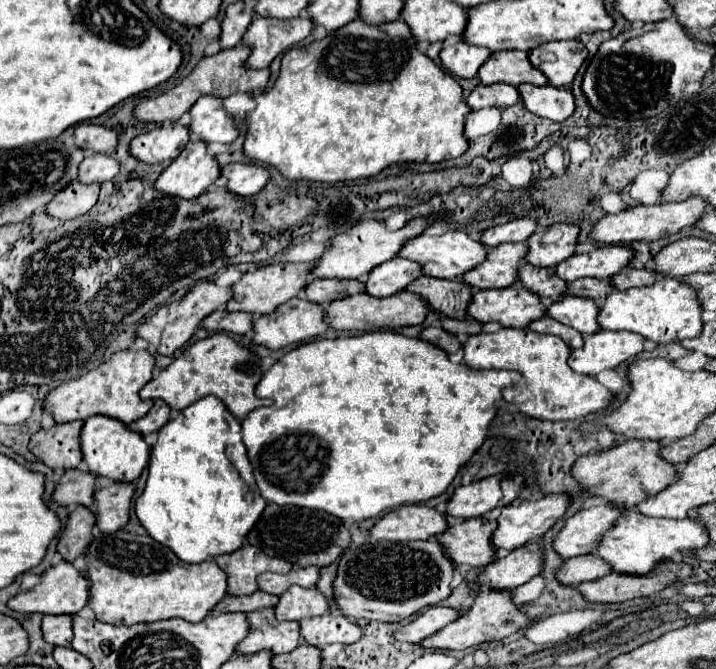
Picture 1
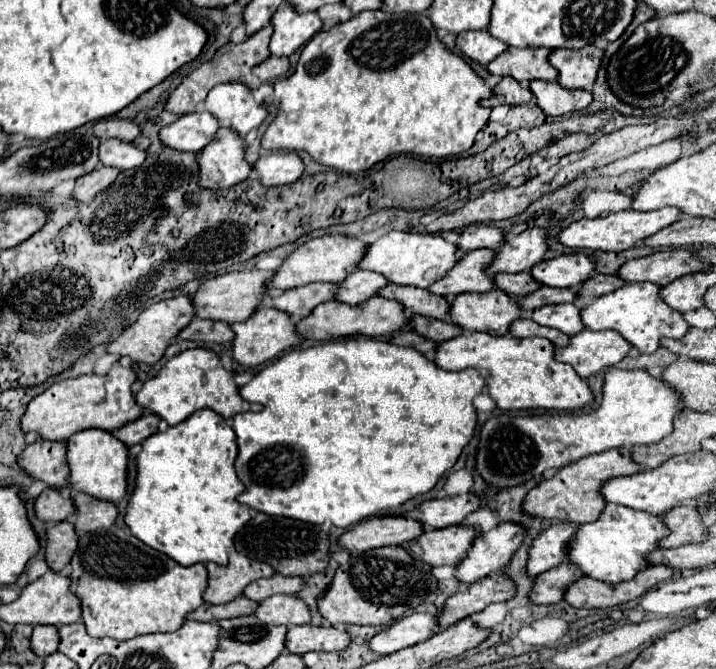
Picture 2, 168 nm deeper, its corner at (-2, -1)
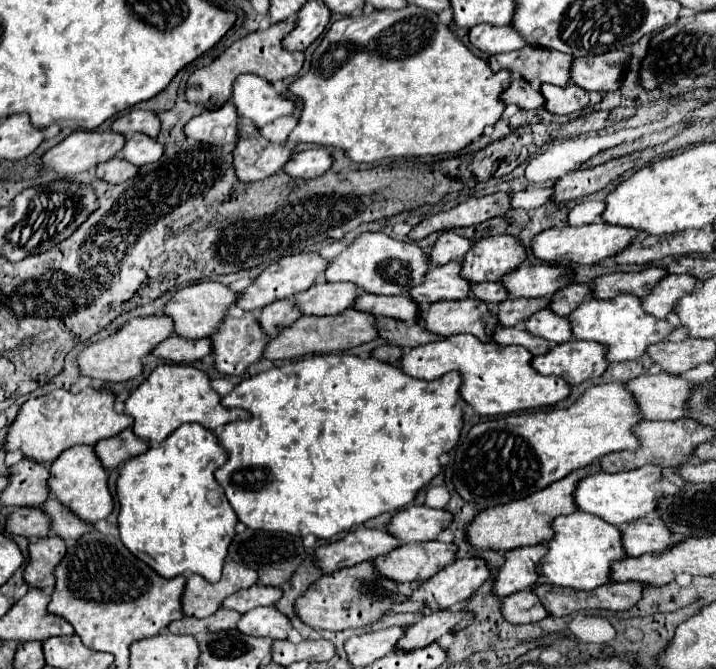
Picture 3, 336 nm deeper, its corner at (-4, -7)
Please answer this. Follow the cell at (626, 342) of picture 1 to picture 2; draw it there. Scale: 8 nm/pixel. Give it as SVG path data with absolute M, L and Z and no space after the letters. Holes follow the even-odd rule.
M583 329L569 339L567 347L555 349L555 359L569 363L579 373L579 377L589 377L603 367L619 363L629 353L629 349L629 343L625 343L625 339L621 339L621 335L615 331Z

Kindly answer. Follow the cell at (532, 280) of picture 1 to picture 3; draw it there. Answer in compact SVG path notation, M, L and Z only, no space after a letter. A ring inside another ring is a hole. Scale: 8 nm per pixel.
M491 281L475 283L471 289L471 295L485 303L491 303L491 305L497 305L509 297L507 289L503 289L503 283L491 283Z

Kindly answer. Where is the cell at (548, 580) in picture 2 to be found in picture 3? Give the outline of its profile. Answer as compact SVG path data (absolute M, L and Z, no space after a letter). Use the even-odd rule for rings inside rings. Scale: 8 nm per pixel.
M533 589L505 597L501 603L501 613L511 623L535 623L549 615L543 605L539 605L539 597L535 597Z

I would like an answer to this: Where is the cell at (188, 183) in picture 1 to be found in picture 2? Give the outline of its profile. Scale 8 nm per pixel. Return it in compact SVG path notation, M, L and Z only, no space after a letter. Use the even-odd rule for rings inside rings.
M221 127L199 155L201 187L227 189L245 181L253 165L245 161L245 143L231 127Z

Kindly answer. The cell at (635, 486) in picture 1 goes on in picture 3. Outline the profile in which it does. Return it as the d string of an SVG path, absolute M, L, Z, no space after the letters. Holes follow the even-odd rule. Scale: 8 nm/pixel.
M593 463L585 469L575 469L575 473L569 473L561 481L551 483L543 491L537 491L525 499L517 499L517 501L481 511L469 525L469 533L467 533L469 541L477 549L497 549L497 551L509 551L515 547L537 545L547 541L547 537L551 537L551 521L555 517L561 517L563 513L577 511L575 505L571 505L571 489L575 489L575 481L579 481L579 477L585 477L587 473L597 473L597 471L601 471L599 463Z

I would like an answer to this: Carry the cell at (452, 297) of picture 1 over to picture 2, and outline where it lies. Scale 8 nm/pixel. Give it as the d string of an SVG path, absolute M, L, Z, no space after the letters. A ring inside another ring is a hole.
M387 283L385 287L381 287L381 291L377 291L377 295L399 301L409 313L439 319L439 321L449 321L449 303L443 297L429 293L427 289L393 287L393 283Z

